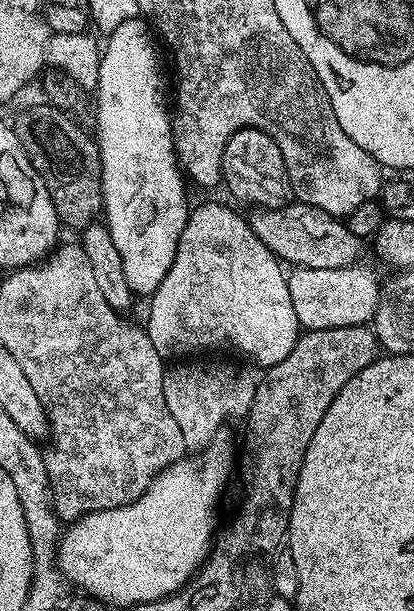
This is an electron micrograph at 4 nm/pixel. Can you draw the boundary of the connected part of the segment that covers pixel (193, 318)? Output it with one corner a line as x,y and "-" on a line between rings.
202,202
199,206
197,203
191,209
188,220
184,224
184,232
180,232
180,244
176,248
176,260
172,260
172,268
168,268
168,276
164,276
160,288
156,288
156,292
149,295
148,298
150,315
147,316
146,322
144,321
144,329
152,340
152,348
156,348
156,352
160,352
163,360
170,360
173,354
190,356
193,355
190,354
193,350
210,350
213,346
231,346
232,349
247,354
251,358
251,360
249,359
251,363
259,362
259,367
265,368
280,364
280,360
284,360
284,356
288,356
288,352
292,352
300,333
296,308
292,308
292,292
288,292
288,284
286,283
288,274
285,269
283,271
282,269
284,269
283,263
268,249
264,240
260,240
260,236
256,236
256,232
251,228
245,217
241,218
232,207
225,206
222,202

